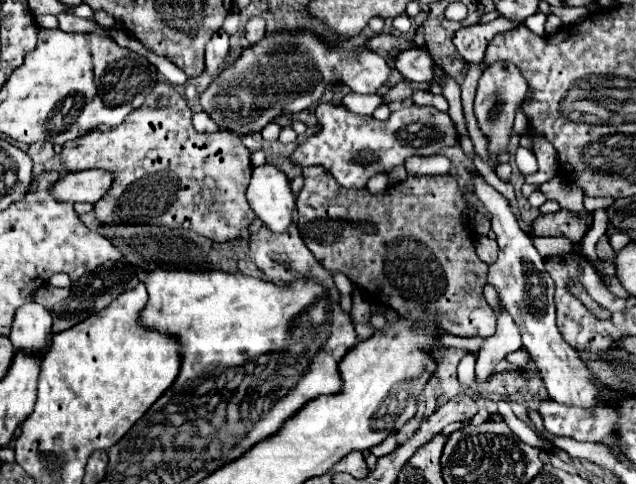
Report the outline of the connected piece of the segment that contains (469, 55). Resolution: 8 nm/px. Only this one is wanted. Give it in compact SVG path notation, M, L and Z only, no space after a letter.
M496 18L488 24L476 24L476 26L460 28L454 34L456 48L468 64L480 64L484 58L484 48L492 40L492 36L496 36L504 30L510 30L514 26L518 26L518 24L508 24L508 20L504 20L504 18Z

